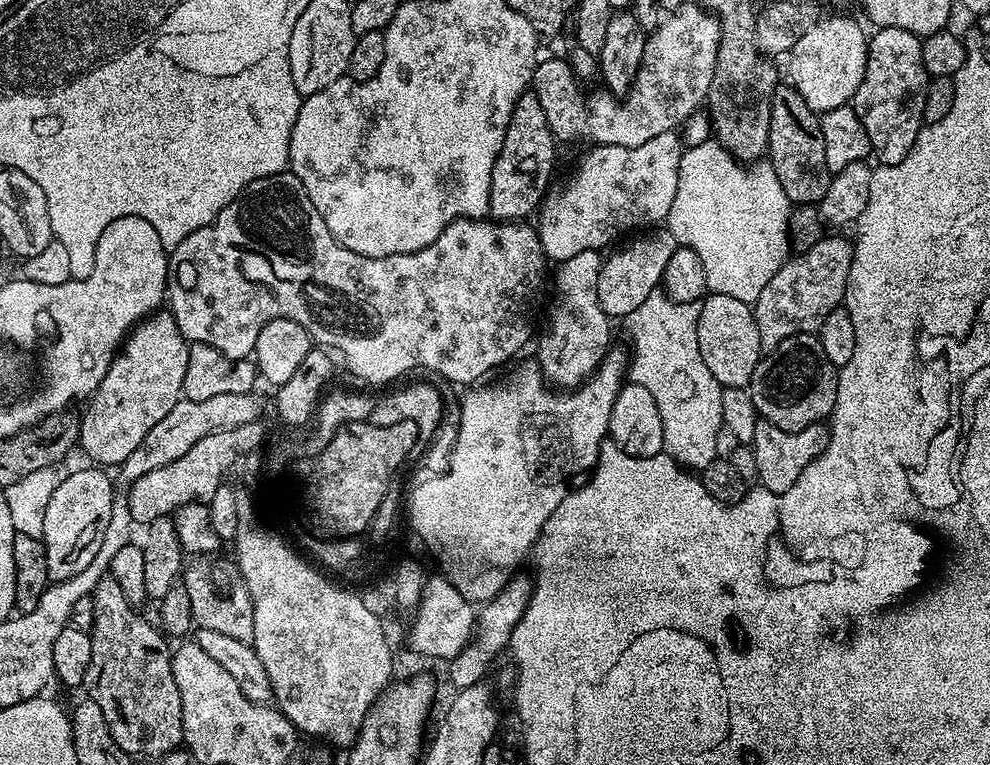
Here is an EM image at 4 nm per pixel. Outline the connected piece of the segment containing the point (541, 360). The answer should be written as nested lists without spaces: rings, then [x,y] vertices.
[[[594,250],[574,254],[574,257],[557,265],[552,304],[540,336],[536,360],[545,379],[566,390],[583,384],[596,371],[611,347],[611,321],[598,300],[598,280],[602,264],[601,253]]]

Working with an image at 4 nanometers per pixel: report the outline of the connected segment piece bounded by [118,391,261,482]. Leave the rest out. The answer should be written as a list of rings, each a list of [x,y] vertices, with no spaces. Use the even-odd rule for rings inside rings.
[[[255,391],[246,394],[218,394],[218,398],[206,398],[206,402],[180,399],[174,410],[170,410],[170,414],[166,414],[166,418],[162,418],[162,422],[158,422],[158,426],[154,426],[154,430],[142,438],[138,450],[134,450],[134,454],[130,454],[130,458],[119,465],[121,478],[124,482],[137,480],[142,474],[150,474],[150,470],[158,470],[182,458],[182,454],[189,452],[198,441],[210,434],[257,423],[261,417],[260,400],[256,395]]]

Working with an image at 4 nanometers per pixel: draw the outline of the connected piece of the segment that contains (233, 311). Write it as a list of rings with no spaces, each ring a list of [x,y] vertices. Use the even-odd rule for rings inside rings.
[[[285,170],[250,182],[250,186],[243,188],[239,197],[231,200],[209,224],[194,230],[194,234],[182,238],[182,242],[178,242],[176,247],[171,249],[168,257],[166,304],[174,322],[178,322],[178,330],[184,335],[185,340],[194,344],[214,346],[214,350],[226,354],[226,358],[231,360],[246,360],[255,353],[258,334],[262,334],[262,326],[266,326],[266,322],[293,320],[308,331],[317,345],[333,353],[341,352],[349,370],[368,384],[388,384],[391,380],[414,371],[415,368],[425,368],[428,372],[437,372],[438,375],[445,376],[452,384],[472,386],[483,381],[487,377],[484,376],[487,372],[494,371],[499,364],[504,364],[511,356],[518,355],[532,336],[532,327],[536,324],[536,307],[540,304],[540,291],[544,288],[544,264],[546,265],[541,233],[533,225],[532,228],[528,222],[465,218],[455,220],[450,226],[446,226],[446,230],[438,234],[434,243],[417,252],[389,256],[354,254],[354,250],[346,250],[346,246],[342,246],[332,237],[326,222],[322,222],[322,214],[314,210],[314,202],[310,202],[300,179],[292,171]]]

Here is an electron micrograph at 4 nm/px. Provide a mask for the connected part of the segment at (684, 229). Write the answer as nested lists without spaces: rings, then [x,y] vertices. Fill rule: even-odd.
[[[709,138],[702,144],[687,147],[680,156],[678,190],[668,211],[666,227],[680,246],[694,250],[704,266],[709,291],[726,293],[738,300],[754,304],[763,287],[770,282],[790,254],[788,235],[792,203],[786,198],[782,184],[771,163],[760,160],[744,165],[719,141]]]

